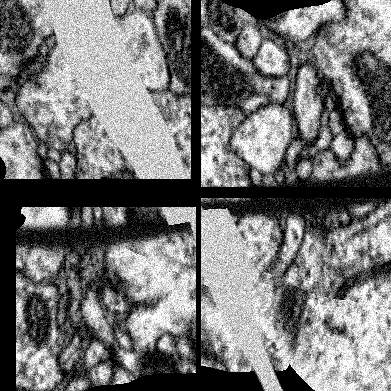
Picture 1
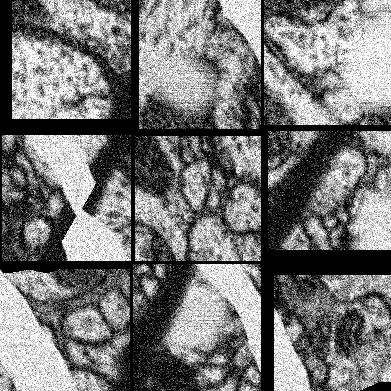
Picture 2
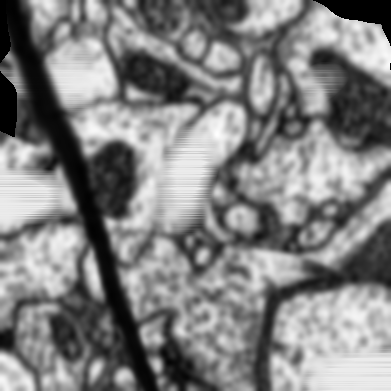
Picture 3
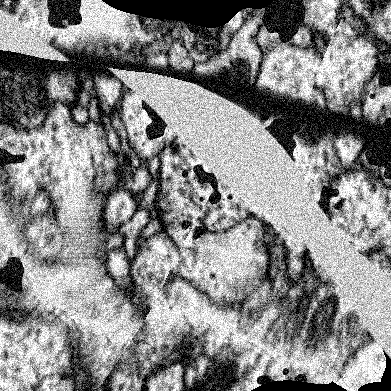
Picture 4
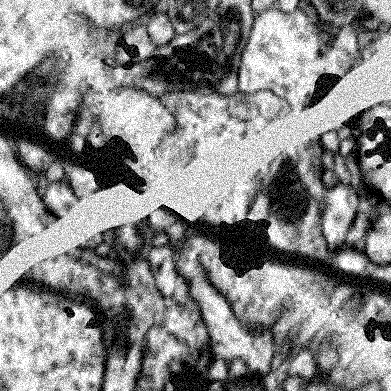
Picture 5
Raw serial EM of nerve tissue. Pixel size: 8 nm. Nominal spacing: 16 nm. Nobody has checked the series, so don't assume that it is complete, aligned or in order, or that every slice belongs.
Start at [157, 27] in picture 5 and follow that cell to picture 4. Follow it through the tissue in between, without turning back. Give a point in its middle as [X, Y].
[181, 61]

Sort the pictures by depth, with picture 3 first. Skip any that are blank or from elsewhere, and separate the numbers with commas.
3, 4, 2, 1, 5

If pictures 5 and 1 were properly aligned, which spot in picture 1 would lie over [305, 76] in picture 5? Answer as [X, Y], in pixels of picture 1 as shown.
[55, 103]

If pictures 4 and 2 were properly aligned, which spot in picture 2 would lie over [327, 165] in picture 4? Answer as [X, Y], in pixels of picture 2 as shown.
[181, 212]

